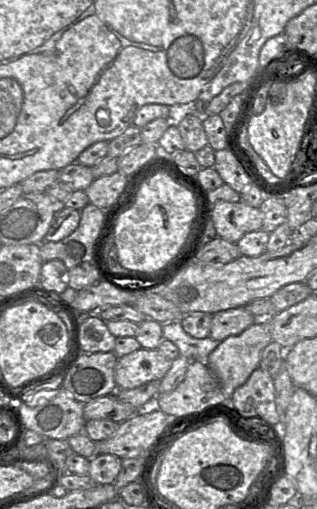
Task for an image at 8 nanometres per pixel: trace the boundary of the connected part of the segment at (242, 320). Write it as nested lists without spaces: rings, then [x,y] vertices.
[[[245,307],[223,310],[212,318],[209,337],[218,342],[238,335],[256,322],[256,318]]]

